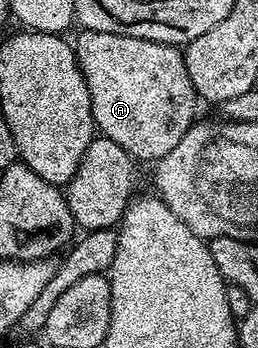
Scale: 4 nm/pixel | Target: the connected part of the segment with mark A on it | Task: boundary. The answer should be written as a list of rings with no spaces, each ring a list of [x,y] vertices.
[[[81,30],[79,34],[74,50],[90,93],[95,130],[122,145],[133,160],[166,157],[197,118],[198,96],[186,73],[183,50],[118,33]]]

